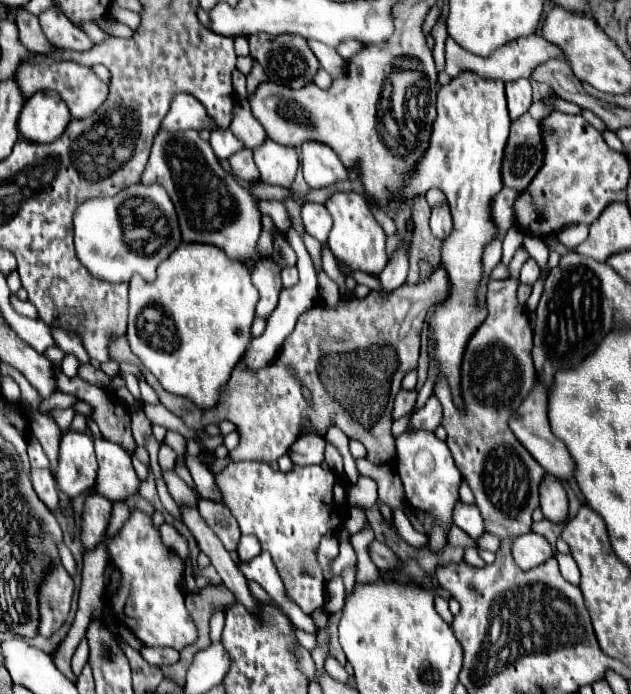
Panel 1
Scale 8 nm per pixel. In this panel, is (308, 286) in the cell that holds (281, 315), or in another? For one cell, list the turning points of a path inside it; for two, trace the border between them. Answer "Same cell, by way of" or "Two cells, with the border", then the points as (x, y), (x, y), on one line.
Same cell, by way of (282, 315)

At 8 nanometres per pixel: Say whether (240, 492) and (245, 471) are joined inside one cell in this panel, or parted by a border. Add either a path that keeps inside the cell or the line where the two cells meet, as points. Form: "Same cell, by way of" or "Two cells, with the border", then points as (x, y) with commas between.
Same cell, by way of (247, 481)

